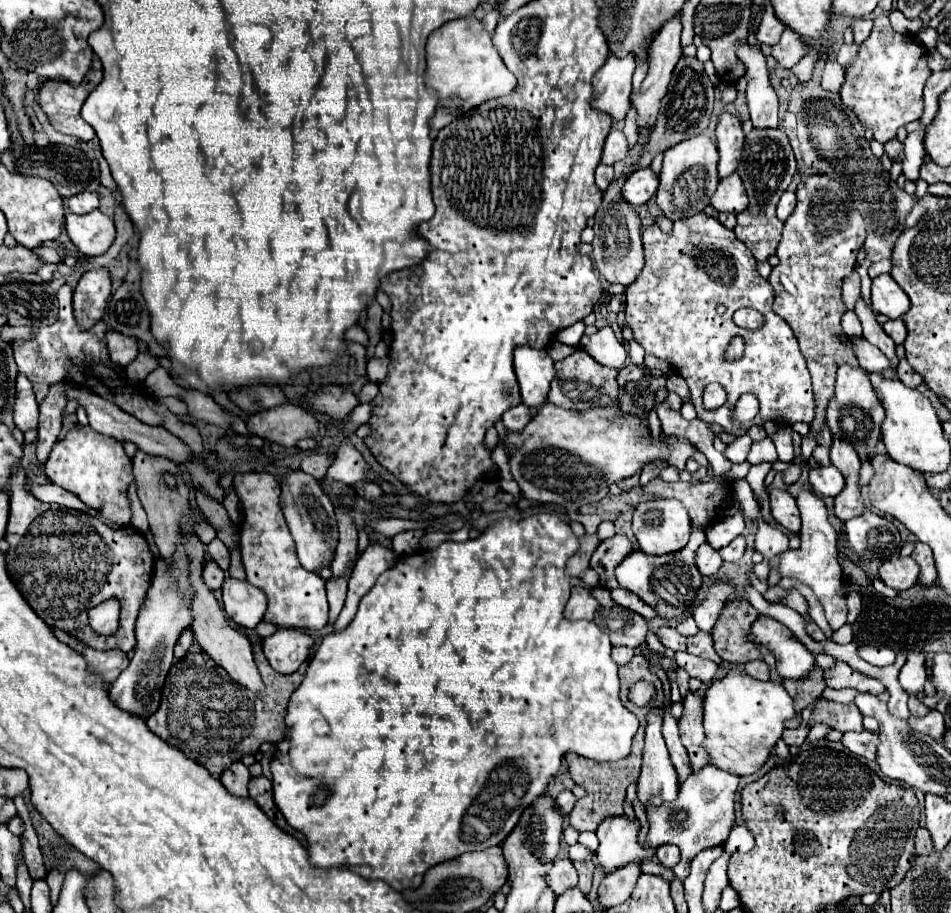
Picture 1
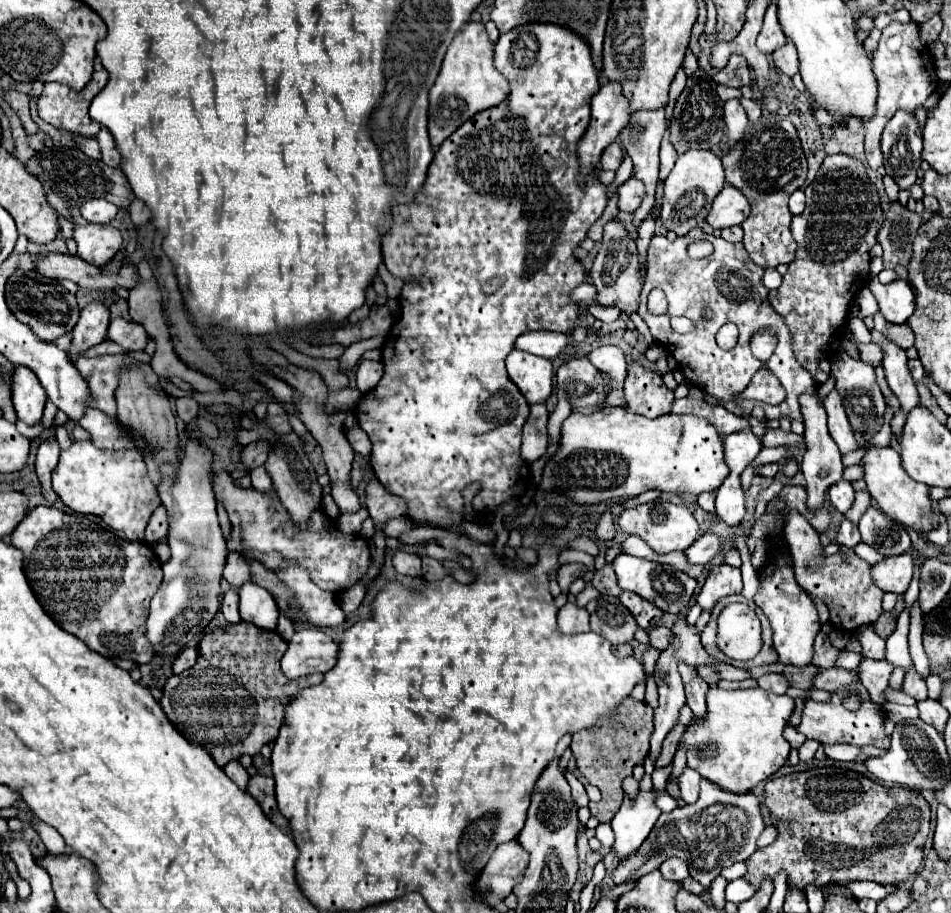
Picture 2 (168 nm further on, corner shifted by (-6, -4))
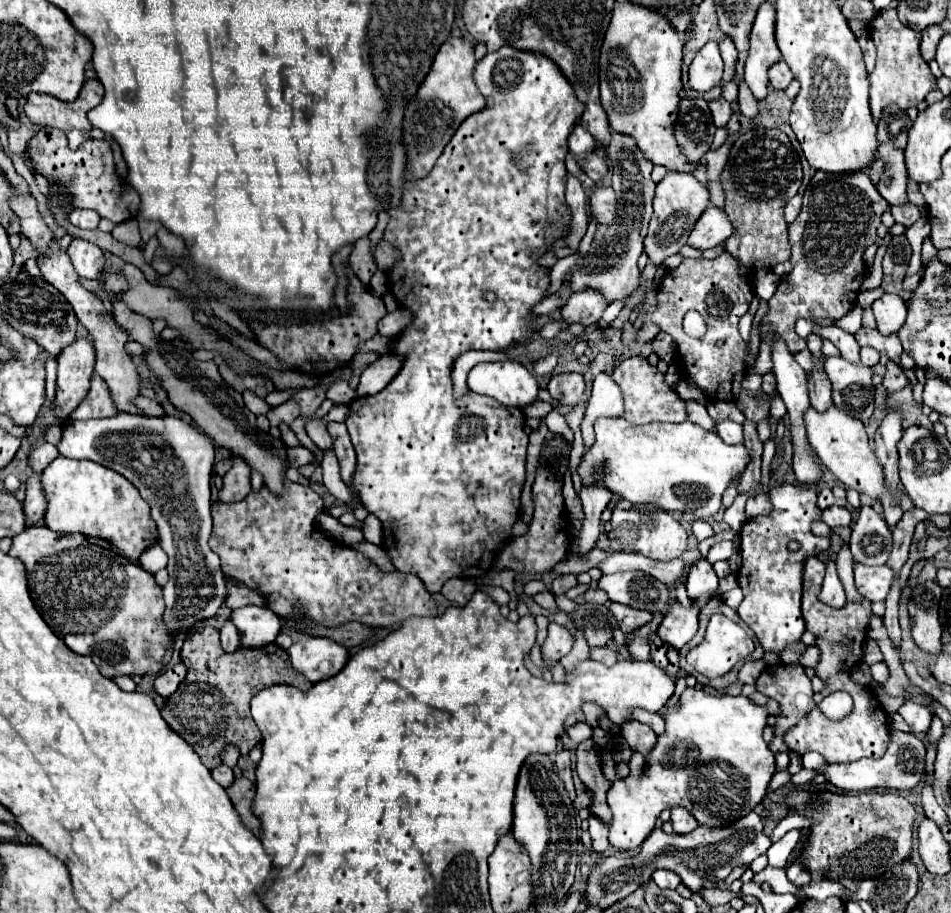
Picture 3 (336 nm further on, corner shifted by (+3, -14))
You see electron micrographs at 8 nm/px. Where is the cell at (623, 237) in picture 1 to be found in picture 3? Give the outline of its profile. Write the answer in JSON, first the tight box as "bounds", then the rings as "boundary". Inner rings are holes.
{"bounds":[562,289,608,327],"boundary":[[[580,289],[572,293],[566,305],[562,307],[562,319],[566,323],[578,321],[588,327],[592,321],[598,321],[602,317],[606,307],[608,307],[608,299],[600,291]]]}

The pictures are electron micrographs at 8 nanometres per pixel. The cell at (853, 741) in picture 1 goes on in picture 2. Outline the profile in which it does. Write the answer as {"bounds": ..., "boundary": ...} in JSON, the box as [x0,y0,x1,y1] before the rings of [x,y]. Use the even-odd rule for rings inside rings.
{"bounds":[825,745,859,761],"boundary":[[[825,745],[825,755],[829,759],[837,759],[837,761],[853,761],[857,755],[859,755],[859,747],[853,747],[853,745]]]}

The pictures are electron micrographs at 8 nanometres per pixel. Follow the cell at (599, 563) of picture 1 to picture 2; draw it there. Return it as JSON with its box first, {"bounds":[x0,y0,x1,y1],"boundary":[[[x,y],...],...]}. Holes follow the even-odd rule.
{"bounds":[593,565,621,595],"boundary":[[[605,565],[603,569],[595,571],[593,575],[593,587],[601,593],[607,593],[607,595],[619,595],[621,593],[621,587],[617,585],[617,577],[615,577],[615,571],[613,571],[613,565]]]}

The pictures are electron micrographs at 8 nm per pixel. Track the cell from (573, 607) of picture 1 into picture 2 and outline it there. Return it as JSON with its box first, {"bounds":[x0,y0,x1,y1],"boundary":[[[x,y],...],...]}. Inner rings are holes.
{"bounds":[557,601,589,635],"boundary":[[[567,601],[557,613],[557,625],[559,631],[565,635],[585,633],[589,631],[589,613],[587,609],[579,609],[571,601]]]}

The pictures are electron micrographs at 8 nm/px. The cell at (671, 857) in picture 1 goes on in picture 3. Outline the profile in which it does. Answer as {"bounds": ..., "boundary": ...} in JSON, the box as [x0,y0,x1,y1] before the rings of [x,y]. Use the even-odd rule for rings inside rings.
{"bounds":[652,869,680,889],"boundary":[[[658,869],[654,871],[652,875],[652,881],[658,885],[658,887],[666,887],[666,889],[676,889],[680,885],[680,877],[672,871],[666,871],[666,869]]]}

